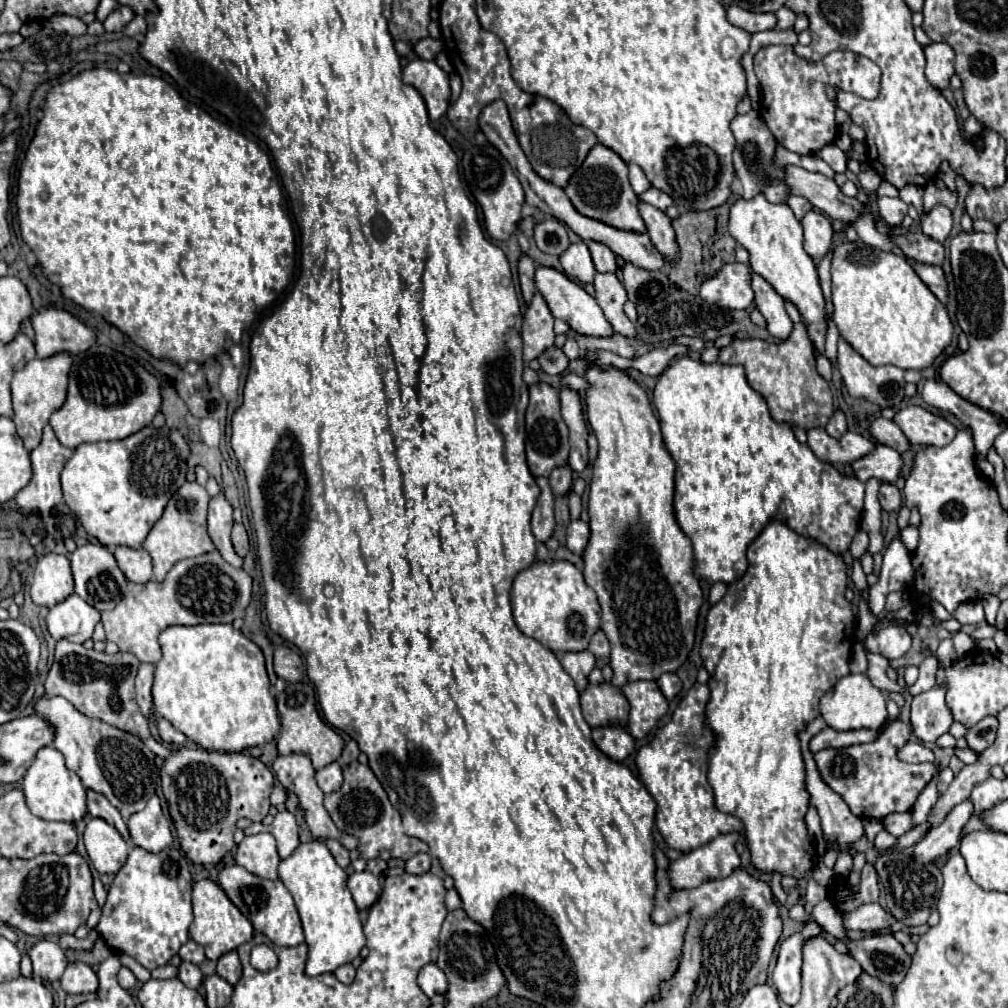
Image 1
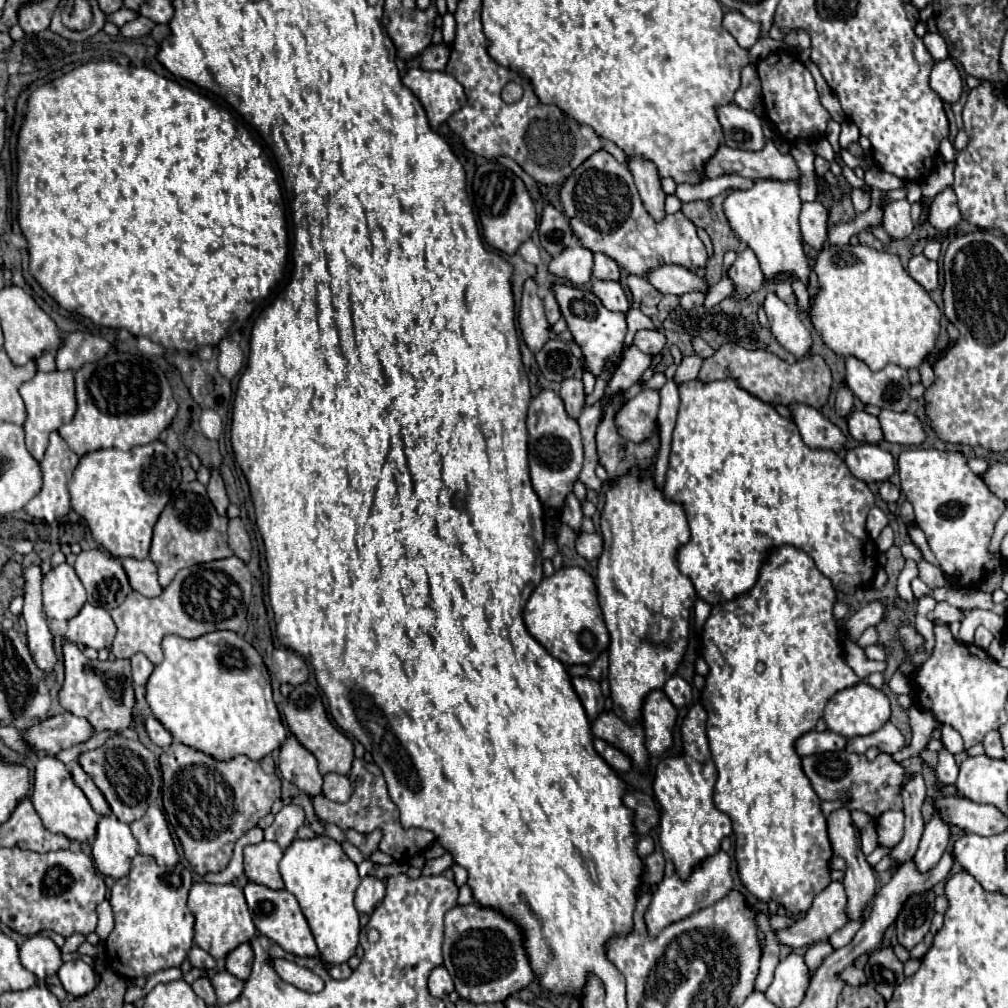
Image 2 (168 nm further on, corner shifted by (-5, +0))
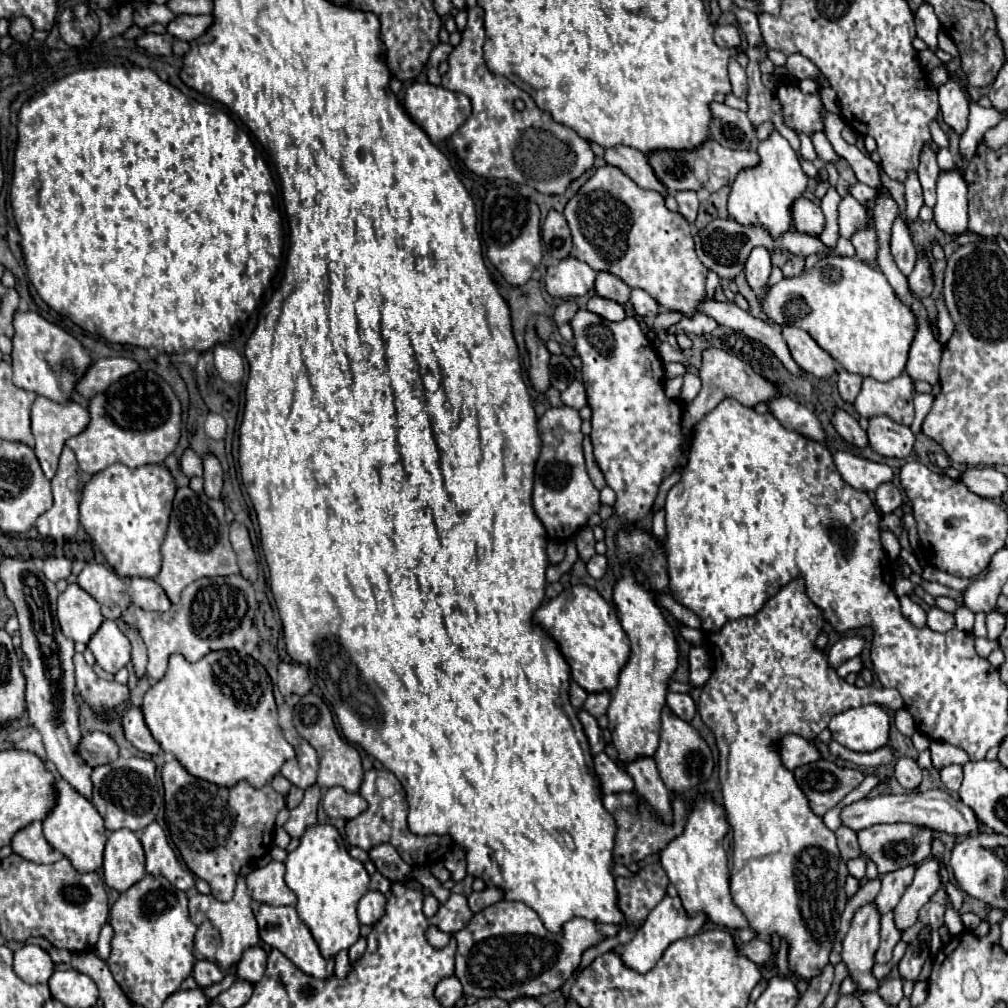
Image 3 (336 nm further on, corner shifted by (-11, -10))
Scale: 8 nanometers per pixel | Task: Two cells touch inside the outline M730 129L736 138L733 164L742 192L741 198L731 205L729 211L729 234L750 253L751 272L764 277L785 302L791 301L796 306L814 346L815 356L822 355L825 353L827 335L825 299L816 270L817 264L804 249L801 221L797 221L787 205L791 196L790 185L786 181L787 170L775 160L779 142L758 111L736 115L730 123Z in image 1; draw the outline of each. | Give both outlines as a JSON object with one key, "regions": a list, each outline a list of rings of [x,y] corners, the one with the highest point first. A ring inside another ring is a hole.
{"regions":[[[[750,111],[747,115],[736,115],[730,123],[730,129],[736,138],[736,147],[733,154],[736,179],[741,184],[741,198],[744,200],[763,196],[772,204],[784,204],[791,196],[790,185],[786,181],[787,170],[779,166],[775,160],[779,142],[768,129],[758,111]]],[[[763,196],[744,200],[739,198],[731,205],[728,218],[729,234],[749,254],[751,272],[764,277],[776,293],[796,306],[808,337],[814,346],[815,356],[825,353],[827,321],[825,299],[819,282],[817,264],[804,249],[801,221],[797,221],[787,203],[772,204]]]]}

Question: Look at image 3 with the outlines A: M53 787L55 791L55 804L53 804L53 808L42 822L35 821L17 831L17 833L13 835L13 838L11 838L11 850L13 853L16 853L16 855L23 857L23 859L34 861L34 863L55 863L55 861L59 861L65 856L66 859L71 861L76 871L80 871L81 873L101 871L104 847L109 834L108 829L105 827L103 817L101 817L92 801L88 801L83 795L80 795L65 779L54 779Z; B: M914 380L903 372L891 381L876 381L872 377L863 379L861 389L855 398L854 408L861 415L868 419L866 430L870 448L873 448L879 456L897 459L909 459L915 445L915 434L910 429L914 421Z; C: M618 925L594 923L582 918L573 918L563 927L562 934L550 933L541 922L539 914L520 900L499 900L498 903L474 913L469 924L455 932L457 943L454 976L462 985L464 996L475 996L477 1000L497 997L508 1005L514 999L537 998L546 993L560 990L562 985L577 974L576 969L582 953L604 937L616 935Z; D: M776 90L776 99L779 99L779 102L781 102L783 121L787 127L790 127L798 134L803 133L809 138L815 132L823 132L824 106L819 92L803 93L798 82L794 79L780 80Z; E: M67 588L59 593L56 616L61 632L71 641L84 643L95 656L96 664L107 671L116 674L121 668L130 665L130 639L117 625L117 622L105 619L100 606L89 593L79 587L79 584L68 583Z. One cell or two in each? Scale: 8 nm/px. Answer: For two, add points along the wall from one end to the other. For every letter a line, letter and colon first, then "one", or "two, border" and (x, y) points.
A: two, border (42, 822), (41, 829), (44, 838), (64, 855)
B: two, border (868, 419), (871, 416), (885, 414), (895, 421), (909, 426)
C: one
D: one
E: two, border (104, 618), (96, 631), (86, 644)

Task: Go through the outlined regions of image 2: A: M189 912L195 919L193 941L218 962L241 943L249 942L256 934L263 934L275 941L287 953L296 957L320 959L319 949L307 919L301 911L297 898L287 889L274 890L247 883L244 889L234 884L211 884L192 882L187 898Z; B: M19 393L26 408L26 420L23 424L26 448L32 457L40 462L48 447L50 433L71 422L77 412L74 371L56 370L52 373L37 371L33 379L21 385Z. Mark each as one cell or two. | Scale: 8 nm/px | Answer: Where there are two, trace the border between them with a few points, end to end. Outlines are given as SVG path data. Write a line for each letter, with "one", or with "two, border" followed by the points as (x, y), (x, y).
A: two, border (242, 889), (251, 920), (258, 933)
B: one

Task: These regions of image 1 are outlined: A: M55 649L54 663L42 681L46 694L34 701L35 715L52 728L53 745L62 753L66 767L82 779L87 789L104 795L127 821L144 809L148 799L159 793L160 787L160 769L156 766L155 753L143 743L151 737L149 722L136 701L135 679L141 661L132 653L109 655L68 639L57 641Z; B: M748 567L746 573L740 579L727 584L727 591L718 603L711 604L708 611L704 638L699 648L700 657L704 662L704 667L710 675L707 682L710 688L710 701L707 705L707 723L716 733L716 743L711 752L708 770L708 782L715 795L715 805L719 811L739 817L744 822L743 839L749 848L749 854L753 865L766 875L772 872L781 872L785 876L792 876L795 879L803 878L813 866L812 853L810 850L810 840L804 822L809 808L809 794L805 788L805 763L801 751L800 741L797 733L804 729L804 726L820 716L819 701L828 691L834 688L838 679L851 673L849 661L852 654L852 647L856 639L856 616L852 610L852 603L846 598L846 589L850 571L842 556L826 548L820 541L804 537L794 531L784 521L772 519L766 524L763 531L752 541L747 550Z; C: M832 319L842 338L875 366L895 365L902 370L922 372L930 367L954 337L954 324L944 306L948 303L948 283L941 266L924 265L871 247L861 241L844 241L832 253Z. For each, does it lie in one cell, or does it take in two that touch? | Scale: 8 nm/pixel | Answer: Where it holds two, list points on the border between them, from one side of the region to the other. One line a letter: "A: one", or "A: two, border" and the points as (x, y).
A: two, border (46, 694), (59, 694), (87, 716), (100, 718), (135, 734), (142, 740)
B: one
C: two, border (907, 259), (907, 262), (915, 270), (919, 278), (944, 305)

